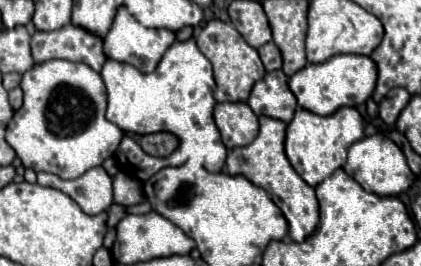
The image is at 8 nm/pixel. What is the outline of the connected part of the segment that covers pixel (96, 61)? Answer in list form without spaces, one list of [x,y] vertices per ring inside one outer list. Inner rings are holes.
[[[66,24],[52,32],[36,30],[32,34],[32,56],[36,64],[64,58],[72,62],[84,62],[96,72],[100,72],[102,64],[106,62],[106,56],[102,52],[102,38],[72,24]]]

